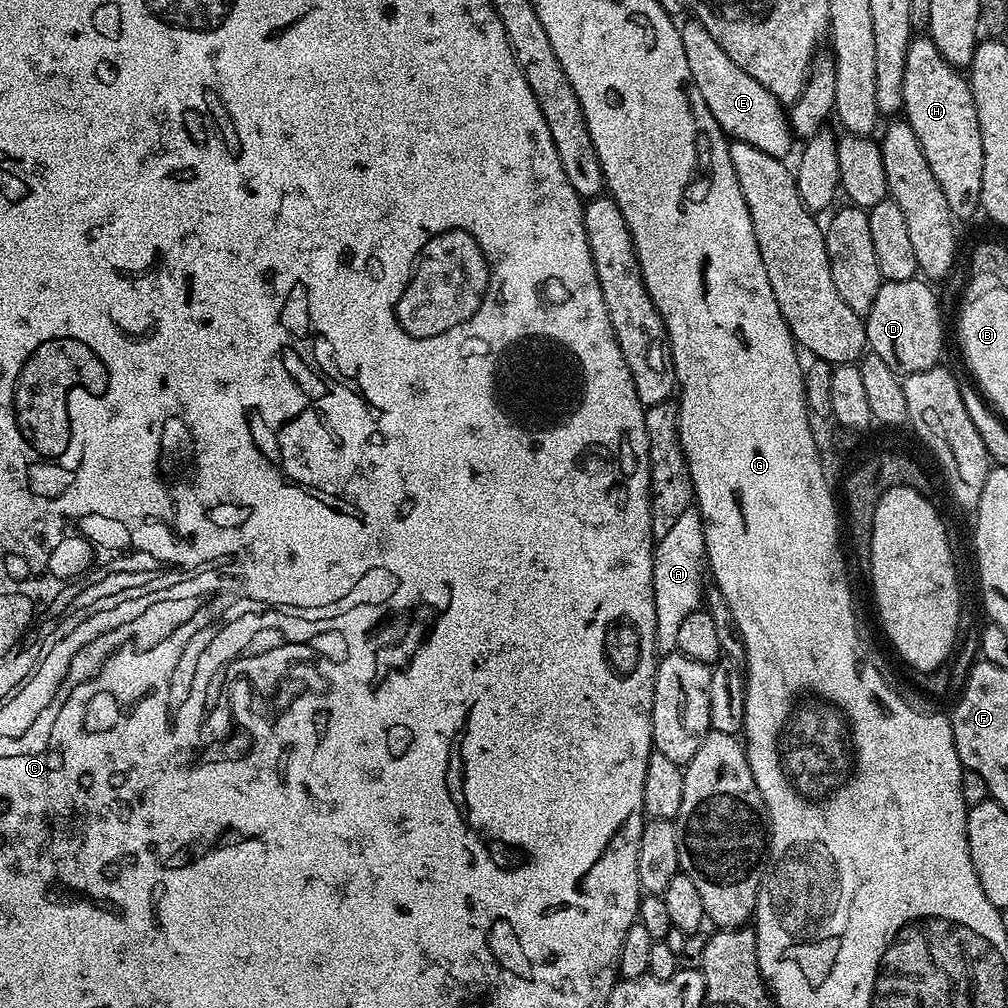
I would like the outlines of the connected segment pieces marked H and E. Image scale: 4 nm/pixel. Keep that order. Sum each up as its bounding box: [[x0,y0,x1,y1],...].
[[902,34,982,221],[679,18,794,159]]

